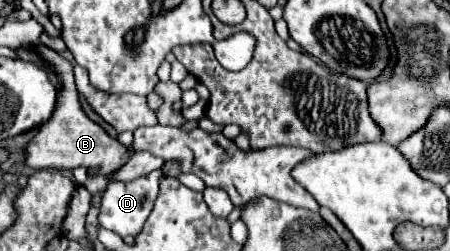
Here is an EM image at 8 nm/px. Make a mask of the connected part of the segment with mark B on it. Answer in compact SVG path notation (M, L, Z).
M37 43L37 49L43 49L43 57L47 57L47 61L51 61L55 69L59 69L59 75L63 77L63 89L61 89L61 105L57 107L55 115L51 117L51 121L47 121L47 125L39 129L39 133L27 145L25 163L31 169L69 169L71 171L75 167L85 167L87 171L95 169L97 175L111 175L119 171L129 161L131 155L125 145L109 137L97 123L93 123L83 113L79 105L79 95L73 83L73 65L41 43Z

